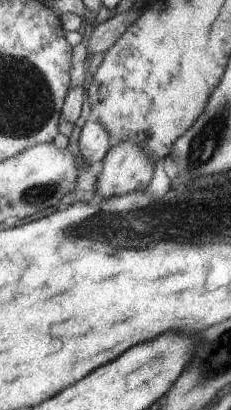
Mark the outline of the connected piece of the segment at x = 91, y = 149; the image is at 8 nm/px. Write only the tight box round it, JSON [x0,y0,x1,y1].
[78,120,111,164]

